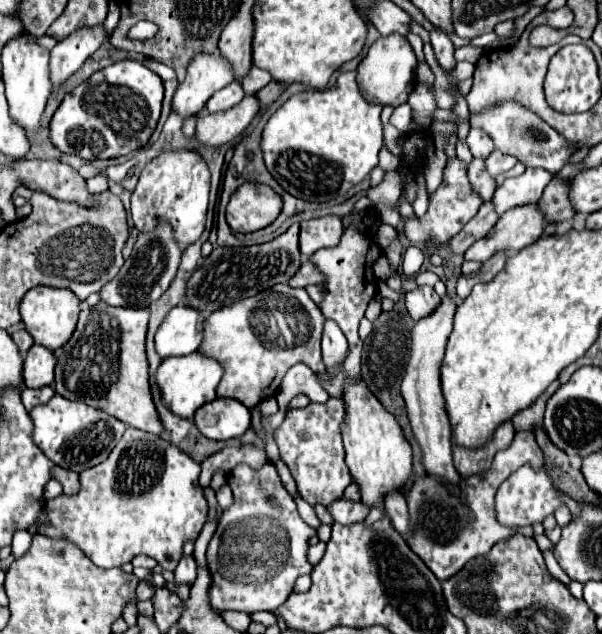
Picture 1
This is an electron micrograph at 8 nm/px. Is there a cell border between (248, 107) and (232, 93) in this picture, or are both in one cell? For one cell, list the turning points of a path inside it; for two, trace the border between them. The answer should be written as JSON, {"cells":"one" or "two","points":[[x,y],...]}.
{"cells":"two","points":[[205,112],[215,113],[233,108],[246,95]]}

